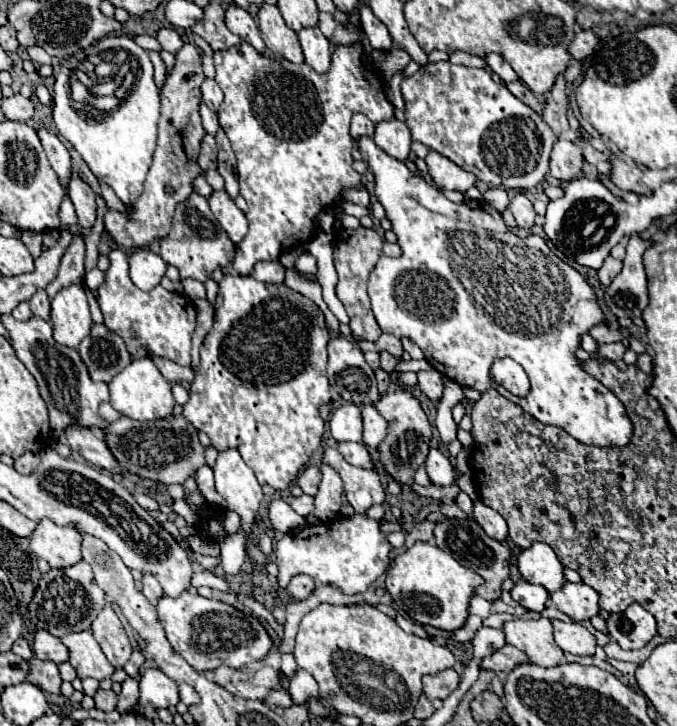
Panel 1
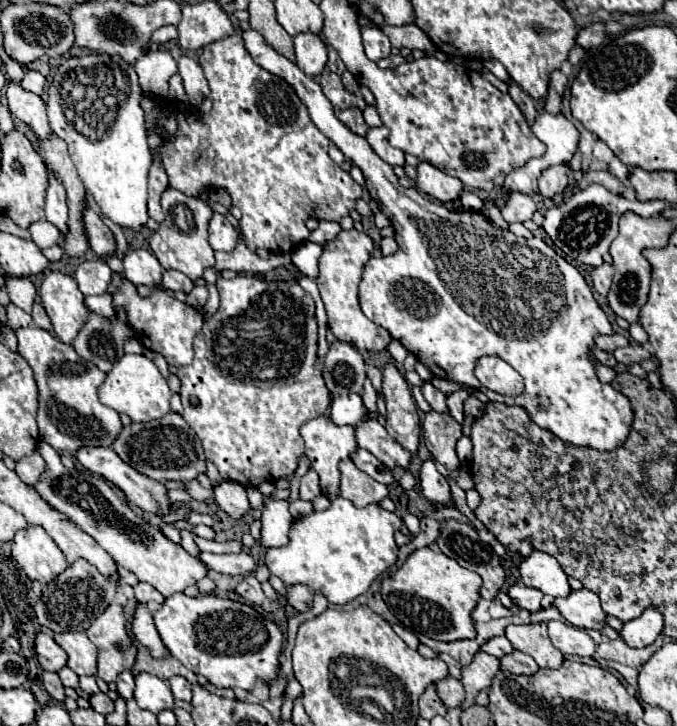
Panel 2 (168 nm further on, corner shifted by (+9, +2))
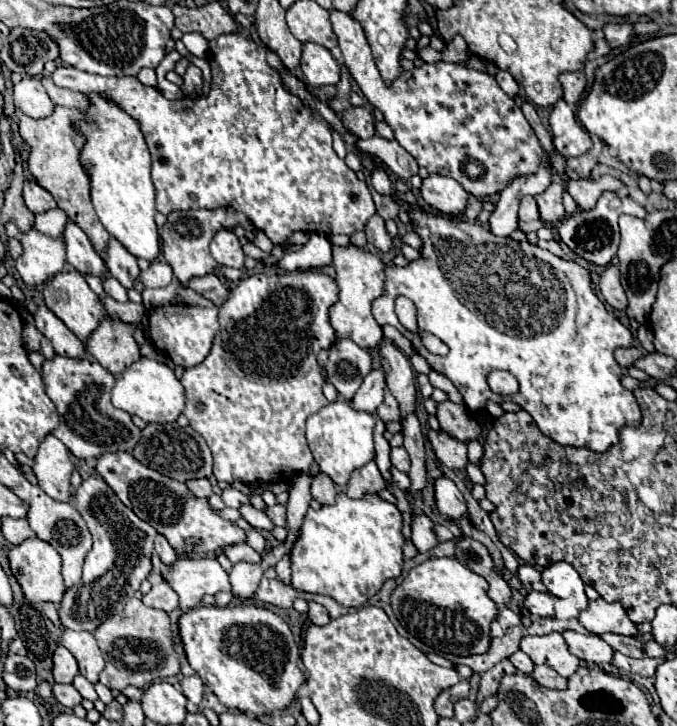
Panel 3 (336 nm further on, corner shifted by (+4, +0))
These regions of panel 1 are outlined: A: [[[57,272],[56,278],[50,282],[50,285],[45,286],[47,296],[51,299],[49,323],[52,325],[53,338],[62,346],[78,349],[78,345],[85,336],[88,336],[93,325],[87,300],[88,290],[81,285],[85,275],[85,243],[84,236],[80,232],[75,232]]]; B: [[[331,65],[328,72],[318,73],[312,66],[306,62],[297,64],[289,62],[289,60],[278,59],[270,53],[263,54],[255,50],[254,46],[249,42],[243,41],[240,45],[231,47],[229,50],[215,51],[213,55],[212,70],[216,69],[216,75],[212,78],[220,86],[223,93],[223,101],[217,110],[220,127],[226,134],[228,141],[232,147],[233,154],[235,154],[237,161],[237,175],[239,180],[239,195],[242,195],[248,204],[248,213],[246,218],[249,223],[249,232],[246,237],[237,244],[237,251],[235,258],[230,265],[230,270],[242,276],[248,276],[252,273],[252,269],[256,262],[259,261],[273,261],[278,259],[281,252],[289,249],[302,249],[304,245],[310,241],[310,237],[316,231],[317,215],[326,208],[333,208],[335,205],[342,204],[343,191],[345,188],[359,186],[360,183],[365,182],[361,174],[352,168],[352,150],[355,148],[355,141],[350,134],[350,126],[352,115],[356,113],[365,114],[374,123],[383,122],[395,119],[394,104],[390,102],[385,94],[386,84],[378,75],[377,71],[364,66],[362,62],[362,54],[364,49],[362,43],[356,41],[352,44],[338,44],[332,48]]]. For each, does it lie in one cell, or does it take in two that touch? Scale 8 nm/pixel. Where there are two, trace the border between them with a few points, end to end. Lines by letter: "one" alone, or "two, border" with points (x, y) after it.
A: two, border (81, 285), (64, 286), (51, 299)
B: one

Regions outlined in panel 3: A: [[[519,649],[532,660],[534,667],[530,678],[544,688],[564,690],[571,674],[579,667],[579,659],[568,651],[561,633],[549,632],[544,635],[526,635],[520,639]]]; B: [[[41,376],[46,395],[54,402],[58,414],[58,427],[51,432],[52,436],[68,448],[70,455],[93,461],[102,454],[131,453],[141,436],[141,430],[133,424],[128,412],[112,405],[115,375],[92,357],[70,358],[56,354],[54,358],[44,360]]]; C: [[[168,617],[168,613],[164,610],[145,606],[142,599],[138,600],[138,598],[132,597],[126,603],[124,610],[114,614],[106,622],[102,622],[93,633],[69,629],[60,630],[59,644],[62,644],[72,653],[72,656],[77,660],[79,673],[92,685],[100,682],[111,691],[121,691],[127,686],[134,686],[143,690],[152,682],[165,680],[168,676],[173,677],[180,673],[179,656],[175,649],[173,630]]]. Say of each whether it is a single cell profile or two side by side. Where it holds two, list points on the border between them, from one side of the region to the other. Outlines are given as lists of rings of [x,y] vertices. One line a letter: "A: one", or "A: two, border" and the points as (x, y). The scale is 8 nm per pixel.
A: two, border (535, 665), (547, 665), (567, 679)
B: one
C: two, border (93, 633), (93, 637), (104, 660), (103, 668), (98, 674), (99, 681)

